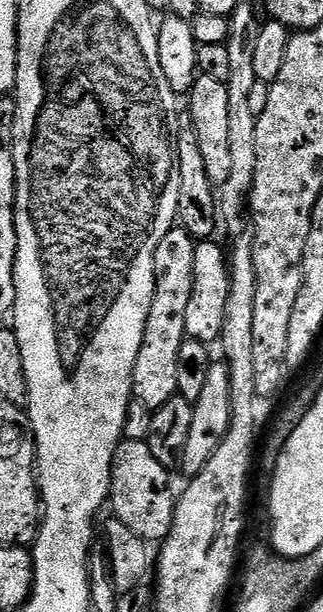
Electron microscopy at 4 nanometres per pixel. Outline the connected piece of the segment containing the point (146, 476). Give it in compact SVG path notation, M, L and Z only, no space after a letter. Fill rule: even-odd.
M120 440L111 463L109 508L115 511L112 512L114 519L125 522L143 540L166 540L173 526L177 499L176 489L171 489L171 475L166 466L153 458L153 450L149 450L146 440Z

